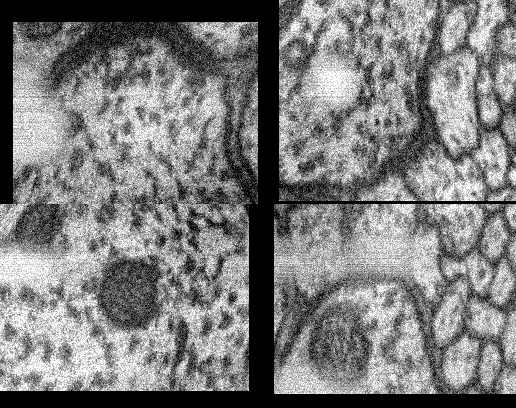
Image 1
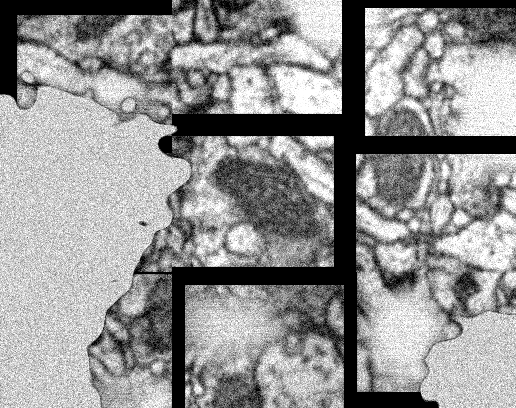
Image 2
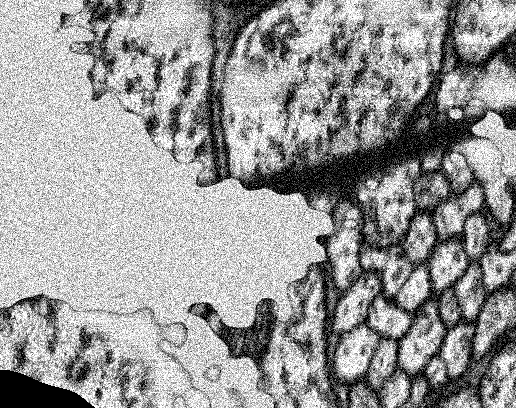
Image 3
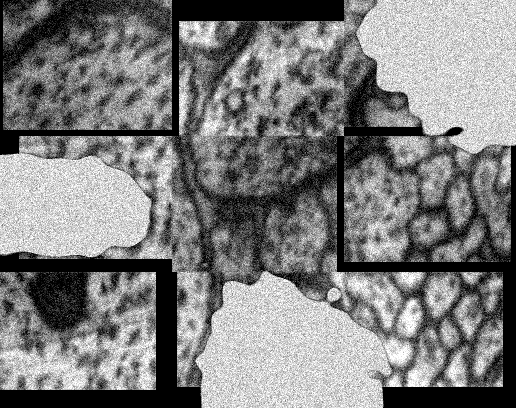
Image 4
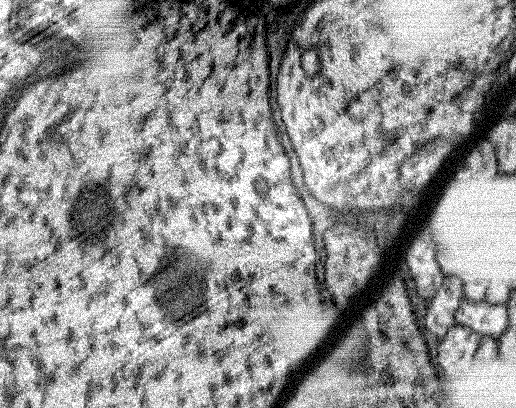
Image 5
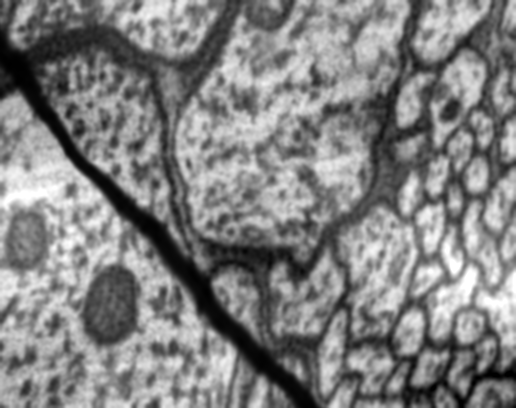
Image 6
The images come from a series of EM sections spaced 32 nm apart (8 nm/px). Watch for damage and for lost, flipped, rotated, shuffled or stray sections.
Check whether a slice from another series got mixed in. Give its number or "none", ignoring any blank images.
2

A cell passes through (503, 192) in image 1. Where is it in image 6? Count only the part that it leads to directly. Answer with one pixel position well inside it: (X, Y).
(428, 275)

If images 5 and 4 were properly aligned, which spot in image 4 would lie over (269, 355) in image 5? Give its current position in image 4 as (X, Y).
(136, 361)

